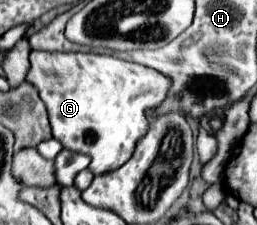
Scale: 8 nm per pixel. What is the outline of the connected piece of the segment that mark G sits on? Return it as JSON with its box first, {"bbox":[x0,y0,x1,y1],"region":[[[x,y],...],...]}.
{"bbox":[27,50,169,176],"region":[[[33,50],[29,54],[29,64],[31,68],[27,72],[27,80],[37,88],[41,100],[47,106],[53,138],[57,138],[65,150],[89,154],[93,158],[93,169],[89,170],[94,176],[115,170],[131,158],[137,140],[149,130],[145,108],[159,104],[169,88],[169,80],[163,74],[157,74],[155,70],[149,70],[141,64],[131,64],[105,54]]]}

